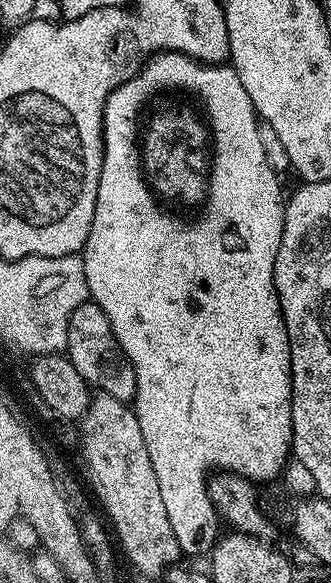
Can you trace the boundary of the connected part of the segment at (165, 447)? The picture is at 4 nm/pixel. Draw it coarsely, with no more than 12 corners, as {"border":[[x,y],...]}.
{"border":[[228,63],[109,95],[92,303],[186,557],[278,479],[286,201]]}

